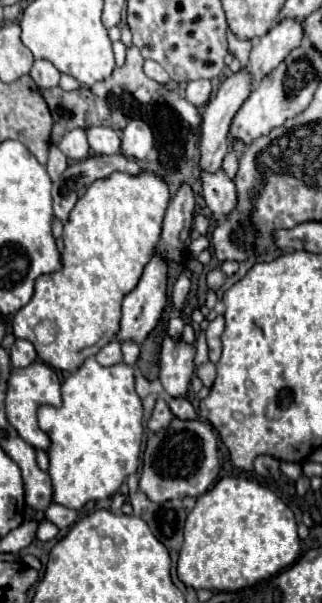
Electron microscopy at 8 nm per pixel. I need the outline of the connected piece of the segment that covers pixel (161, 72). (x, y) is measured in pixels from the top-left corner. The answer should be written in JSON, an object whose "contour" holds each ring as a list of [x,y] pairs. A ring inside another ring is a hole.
{"contour":[[[146,61],[146,63],[144,63],[144,73],[146,73],[150,79],[158,81],[160,85],[170,83],[170,75],[168,75],[166,69],[164,69],[162,65],[158,65],[156,61]]]}

